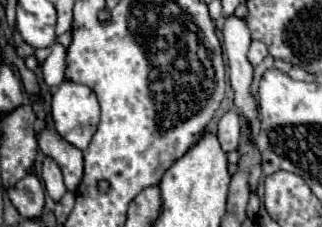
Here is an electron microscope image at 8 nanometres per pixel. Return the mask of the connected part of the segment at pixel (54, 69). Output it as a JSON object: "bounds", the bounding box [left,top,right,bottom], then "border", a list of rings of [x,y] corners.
{"bounds":[42,43,66,87],"border":[[[58,43],[52,45],[52,53],[48,55],[48,59],[42,65],[42,73],[44,73],[44,81],[50,87],[58,87],[66,77],[64,77],[64,69],[66,69],[66,49]]]}

